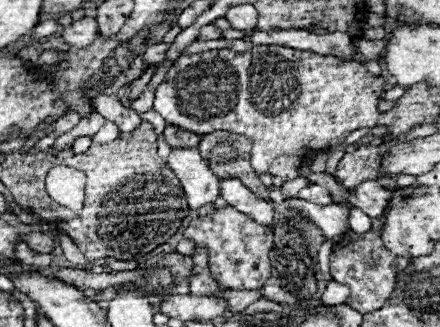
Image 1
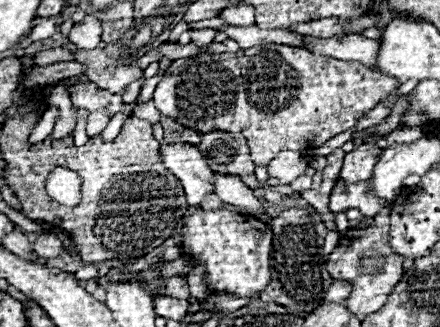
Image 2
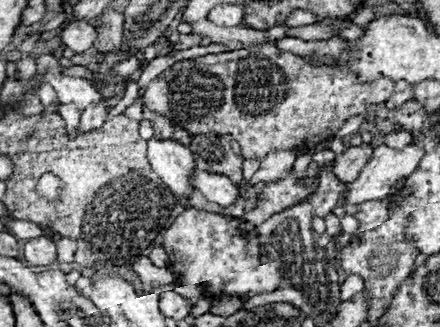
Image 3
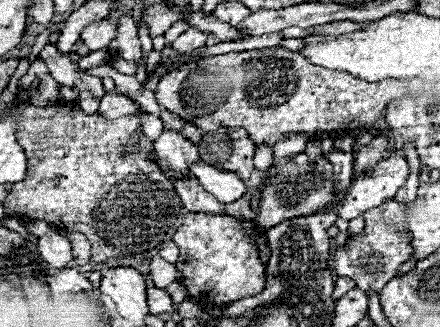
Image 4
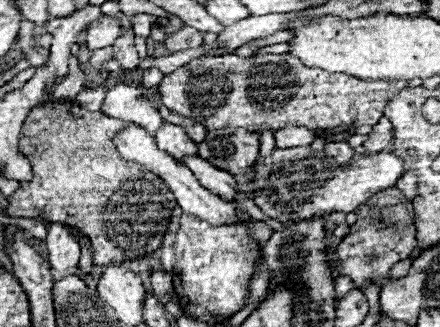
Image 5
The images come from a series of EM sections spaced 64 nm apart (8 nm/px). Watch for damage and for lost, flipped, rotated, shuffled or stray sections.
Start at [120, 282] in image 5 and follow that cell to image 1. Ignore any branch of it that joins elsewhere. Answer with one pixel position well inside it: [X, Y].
[131, 314]

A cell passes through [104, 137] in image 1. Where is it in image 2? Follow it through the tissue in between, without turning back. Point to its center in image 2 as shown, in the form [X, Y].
[114, 128]

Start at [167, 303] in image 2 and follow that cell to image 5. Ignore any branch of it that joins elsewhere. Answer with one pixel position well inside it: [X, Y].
[155, 315]

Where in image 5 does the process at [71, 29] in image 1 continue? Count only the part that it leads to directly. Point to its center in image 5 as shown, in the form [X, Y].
[106, 31]

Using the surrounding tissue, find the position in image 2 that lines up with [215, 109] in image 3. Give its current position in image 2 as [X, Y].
[225, 107]

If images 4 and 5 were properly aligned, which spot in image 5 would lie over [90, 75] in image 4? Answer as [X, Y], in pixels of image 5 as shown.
[86, 75]

